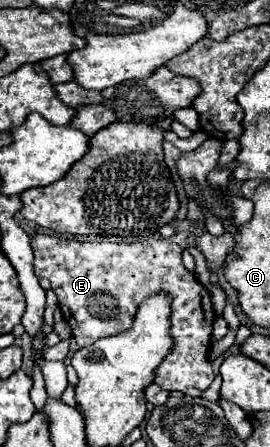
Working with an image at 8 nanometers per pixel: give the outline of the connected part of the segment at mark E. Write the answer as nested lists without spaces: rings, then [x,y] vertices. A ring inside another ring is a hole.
[[[33,236],[33,272],[47,278],[57,294],[63,318],[71,326],[79,348],[99,338],[119,334],[131,328],[137,306],[157,290],[171,294],[171,334],[175,346],[157,368],[155,384],[167,392],[179,390],[189,396],[201,396],[213,382],[215,372],[207,352],[211,346],[211,326],[215,320],[211,296],[181,262],[181,246],[171,240],[145,240],[137,244],[115,242],[79,242],[57,236]]]

